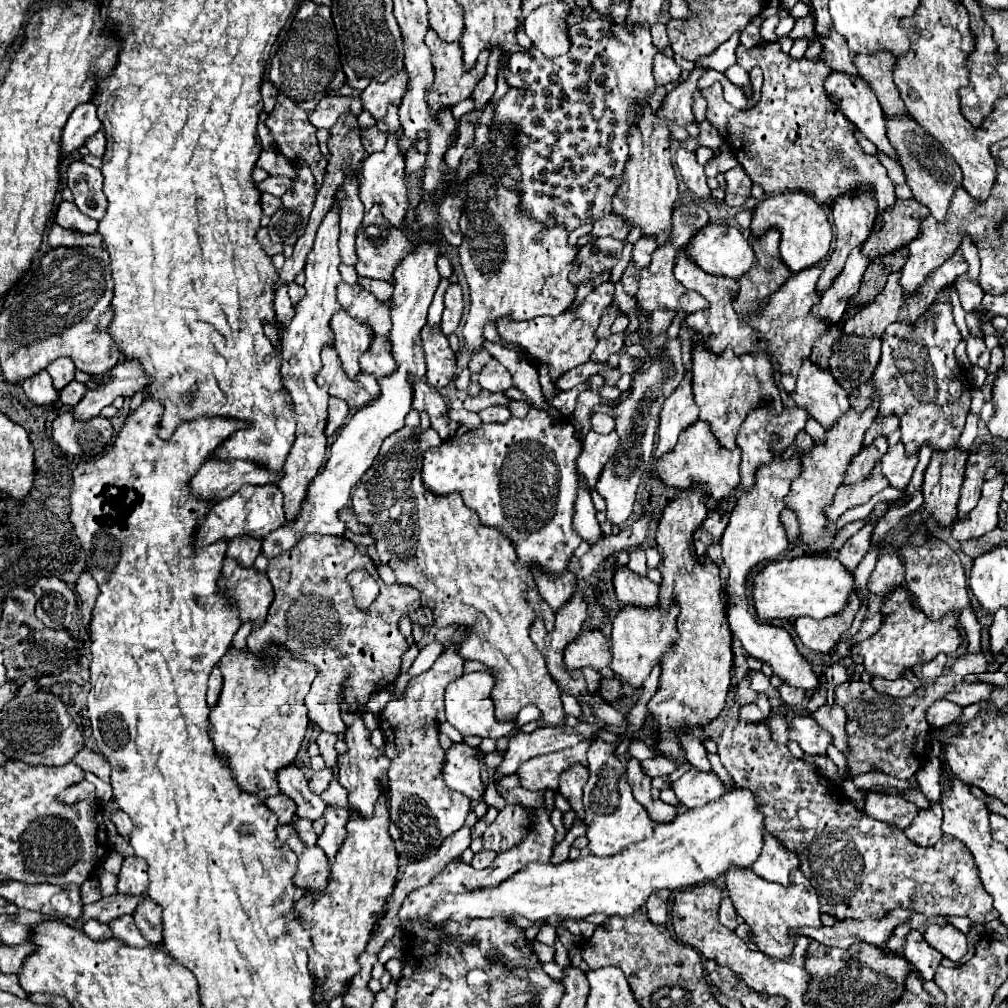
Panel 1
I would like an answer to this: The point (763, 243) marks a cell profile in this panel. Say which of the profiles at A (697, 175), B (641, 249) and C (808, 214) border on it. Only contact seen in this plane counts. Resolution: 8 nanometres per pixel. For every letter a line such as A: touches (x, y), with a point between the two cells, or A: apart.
A: apart
B: apart
C: touches (779, 247)

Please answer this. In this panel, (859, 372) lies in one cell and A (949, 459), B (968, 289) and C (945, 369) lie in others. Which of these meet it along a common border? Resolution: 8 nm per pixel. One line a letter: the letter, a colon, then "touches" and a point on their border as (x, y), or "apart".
A: apart
B: apart
C: touches (874, 369)

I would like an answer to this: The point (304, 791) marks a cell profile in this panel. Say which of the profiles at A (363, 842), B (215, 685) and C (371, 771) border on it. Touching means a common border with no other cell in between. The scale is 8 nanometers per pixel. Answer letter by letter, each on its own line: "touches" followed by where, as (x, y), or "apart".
A: apart
B: apart
C: apart

